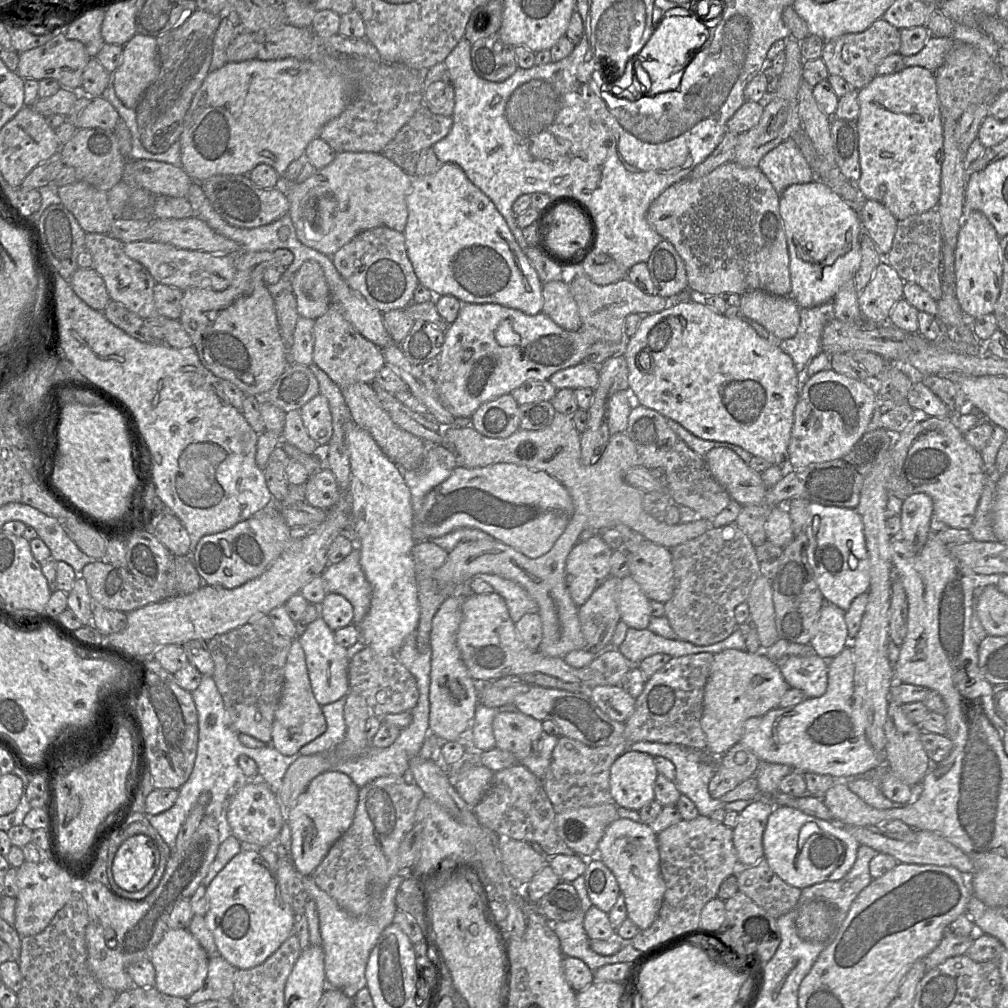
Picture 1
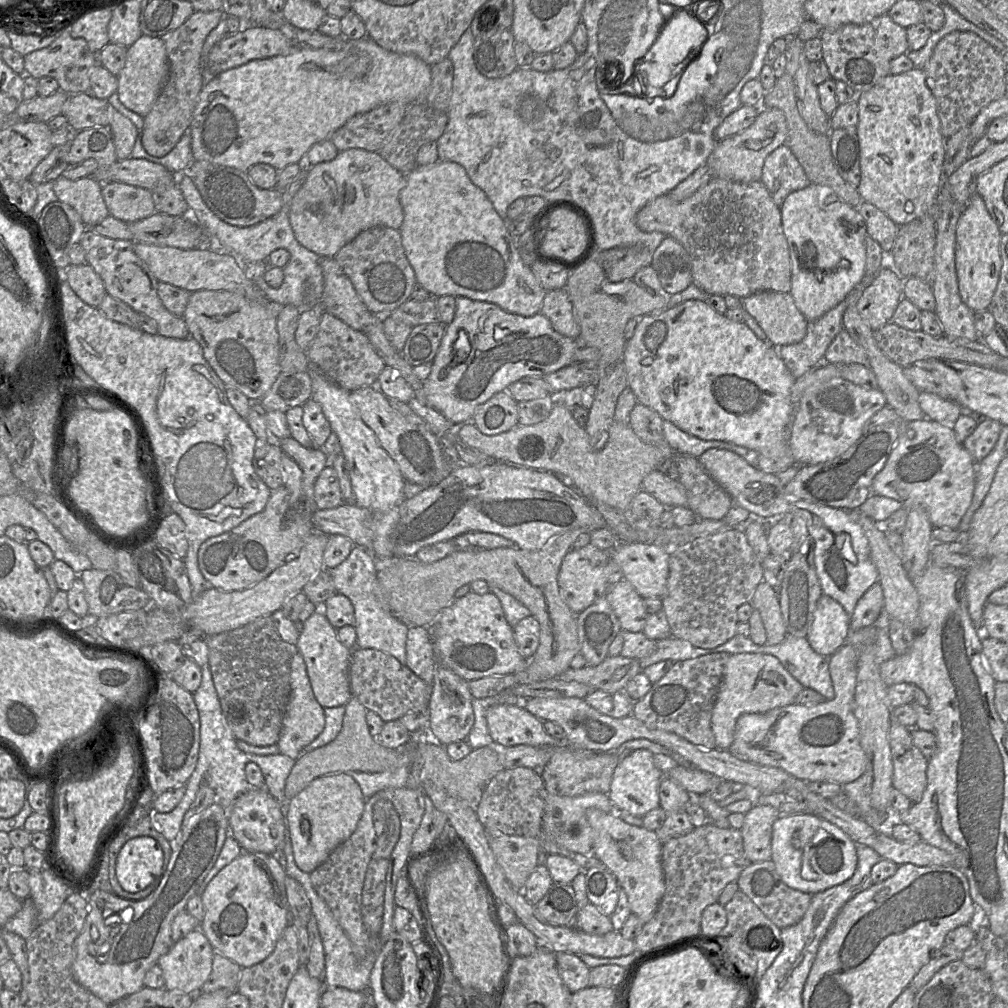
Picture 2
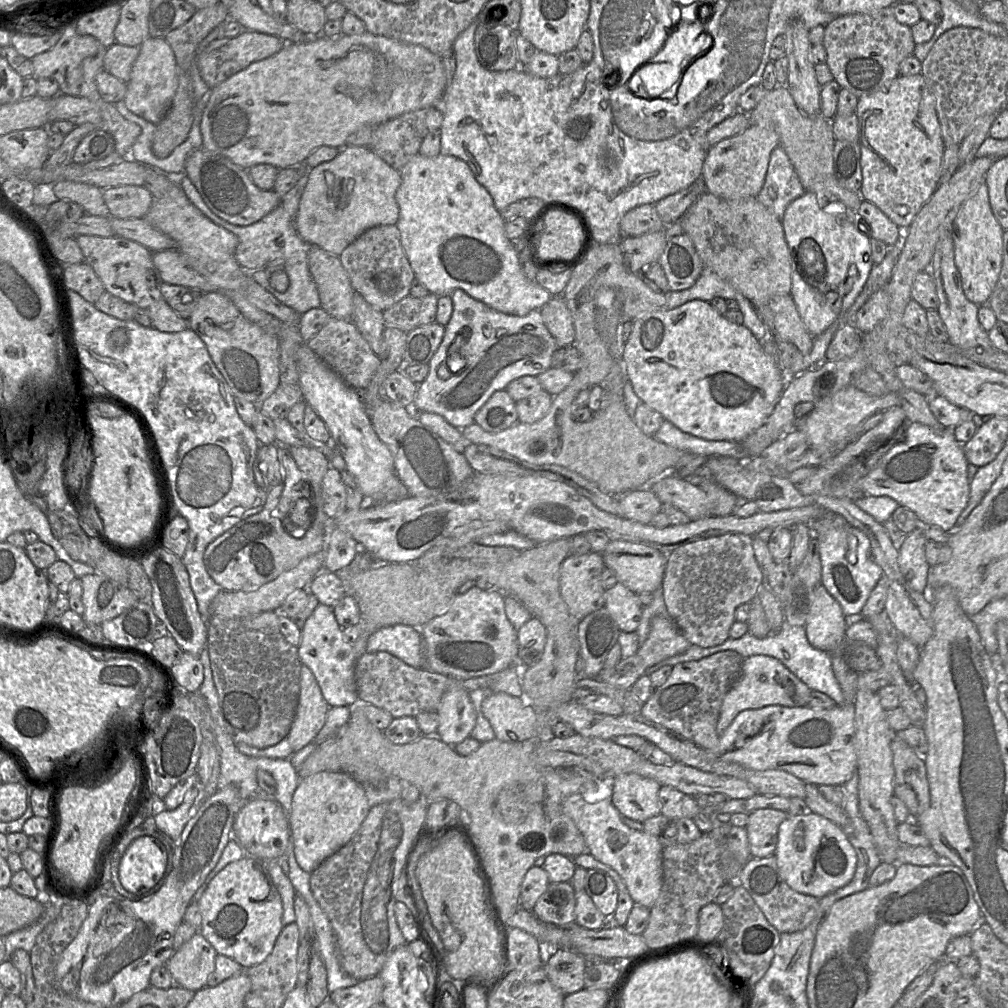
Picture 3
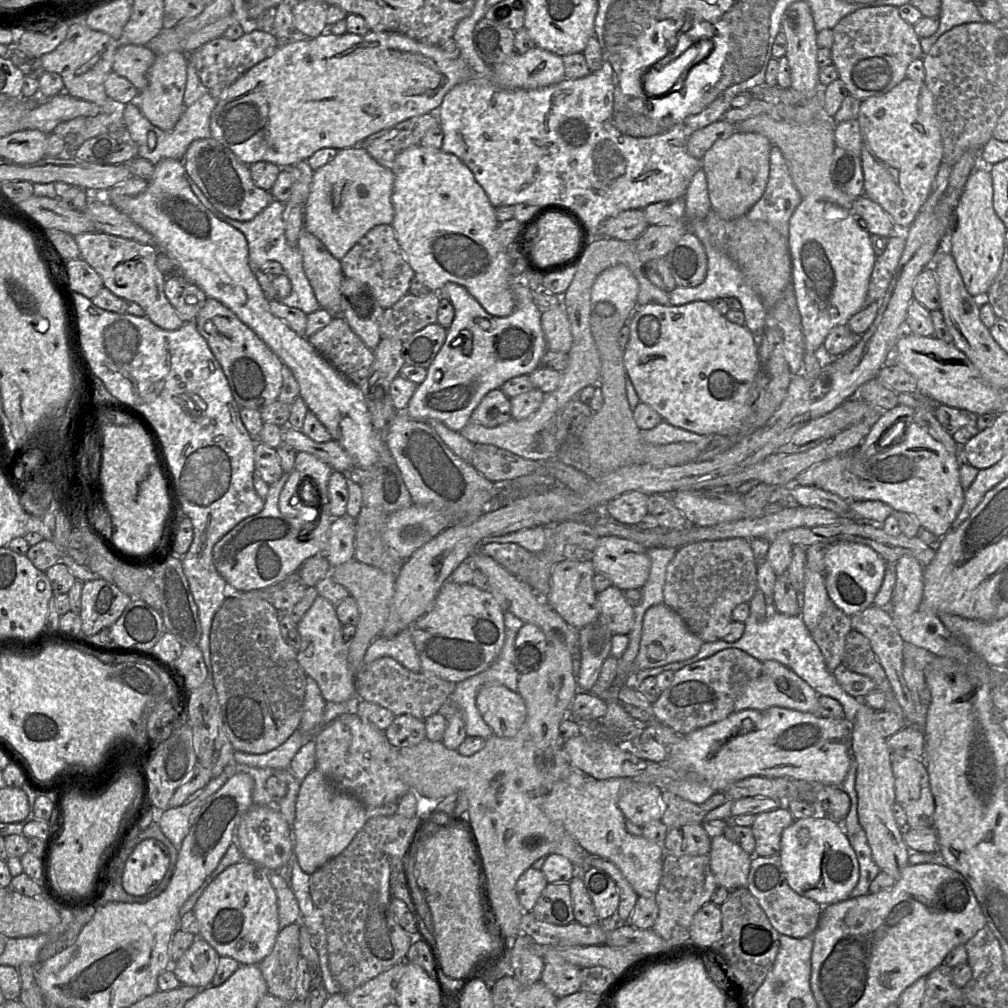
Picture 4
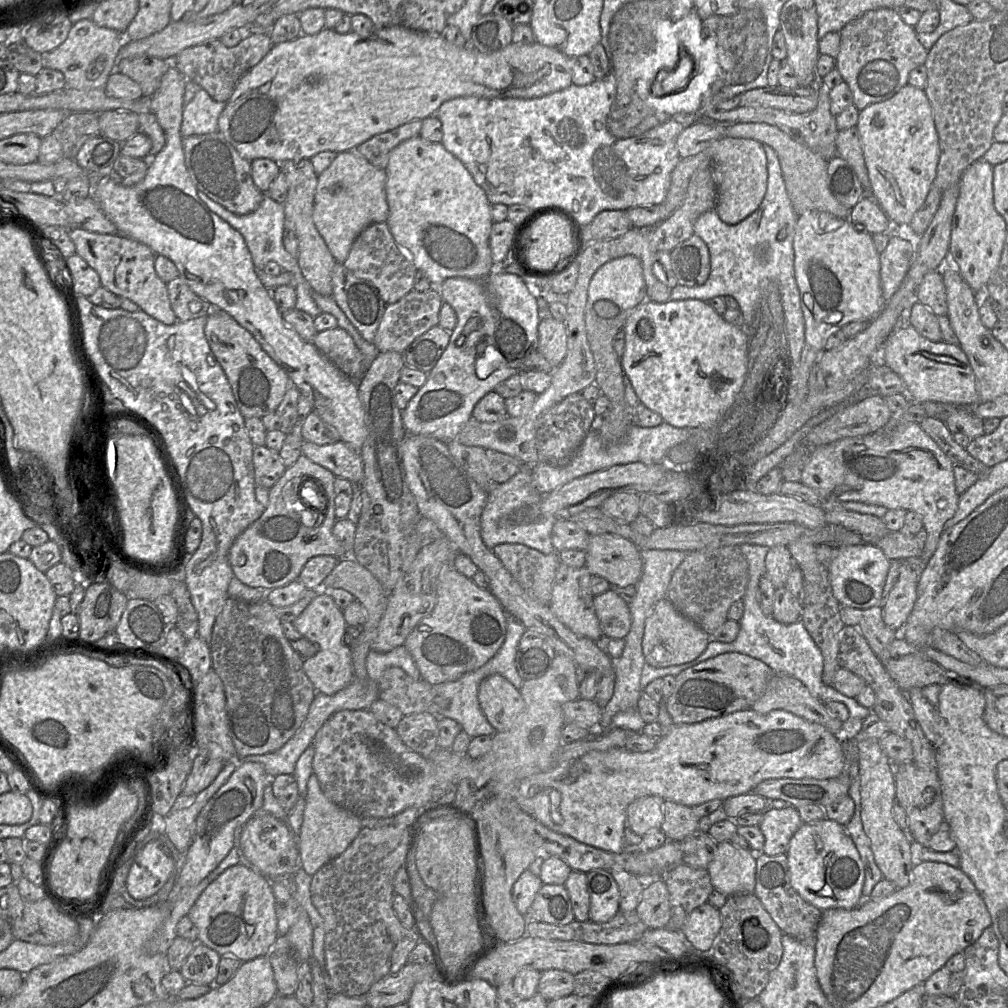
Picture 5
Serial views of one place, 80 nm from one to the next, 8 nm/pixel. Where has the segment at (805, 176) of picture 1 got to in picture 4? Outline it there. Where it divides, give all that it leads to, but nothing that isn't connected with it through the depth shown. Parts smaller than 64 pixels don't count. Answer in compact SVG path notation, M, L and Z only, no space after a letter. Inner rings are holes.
M777 146L770 151L769 179L764 194L746 214L752 221L763 221L775 228L788 241L789 222L802 201Z

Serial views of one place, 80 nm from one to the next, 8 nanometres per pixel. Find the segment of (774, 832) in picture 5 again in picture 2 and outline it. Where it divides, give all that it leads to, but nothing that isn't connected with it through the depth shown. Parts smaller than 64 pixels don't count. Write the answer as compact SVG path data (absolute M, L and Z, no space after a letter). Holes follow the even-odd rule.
M754 805L744 814L740 832L744 854L750 863L771 859L772 826L780 813L772 806Z

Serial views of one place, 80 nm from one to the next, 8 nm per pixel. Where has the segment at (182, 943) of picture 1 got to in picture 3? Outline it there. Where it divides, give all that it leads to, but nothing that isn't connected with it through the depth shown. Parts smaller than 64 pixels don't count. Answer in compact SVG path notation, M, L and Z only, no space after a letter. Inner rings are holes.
M198 931L189 941L175 950L165 964L175 985L197 992L206 987L215 970L217 952Z

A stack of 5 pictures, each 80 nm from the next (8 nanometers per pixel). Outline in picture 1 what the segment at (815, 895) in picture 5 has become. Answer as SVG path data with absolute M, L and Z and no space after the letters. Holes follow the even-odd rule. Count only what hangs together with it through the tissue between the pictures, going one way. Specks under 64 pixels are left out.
M787 806L774 807L765 826L762 844L764 859L772 871L787 884L800 889L842 879L854 865L860 846L844 826Z

